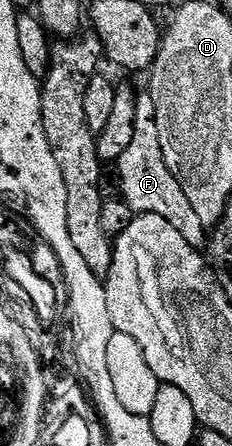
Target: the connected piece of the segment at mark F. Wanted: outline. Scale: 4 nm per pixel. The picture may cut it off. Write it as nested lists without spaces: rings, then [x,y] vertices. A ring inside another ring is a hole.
[[[147,93],[137,95],[137,112],[135,113],[135,135],[131,140],[131,145],[127,145],[127,153],[118,159],[115,164],[117,175],[121,178],[120,198],[123,199],[130,209],[137,215],[158,215],[163,217],[163,221],[175,225],[179,233],[183,233],[183,238],[189,242],[192,247],[201,249],[207,243],[207,228],[203,221],[199,221],[199,216],[195,214],[195,208],[191,201],[187,201],[187,193],[179,189],[179,181],[171,177],[171,169],[167,169],[167,161],[163,161],[163,149],[159,149],[159,129],[155,126],[155,101]]]

